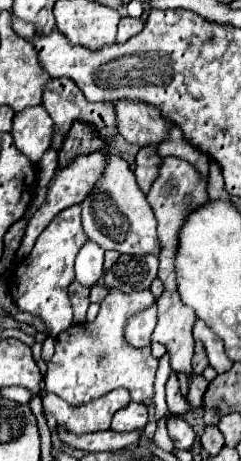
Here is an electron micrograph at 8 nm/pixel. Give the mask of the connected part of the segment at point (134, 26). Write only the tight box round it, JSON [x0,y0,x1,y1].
[117,16,143,42]

